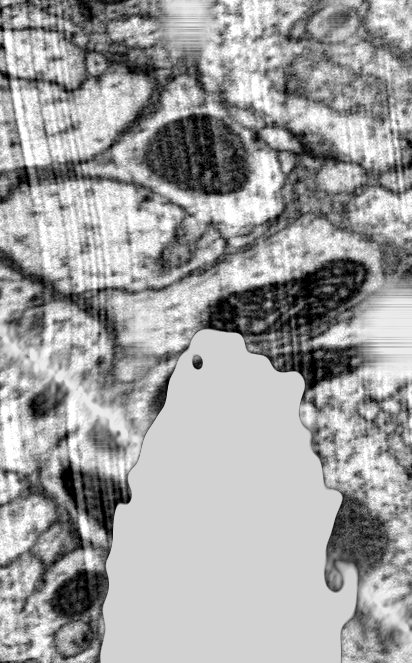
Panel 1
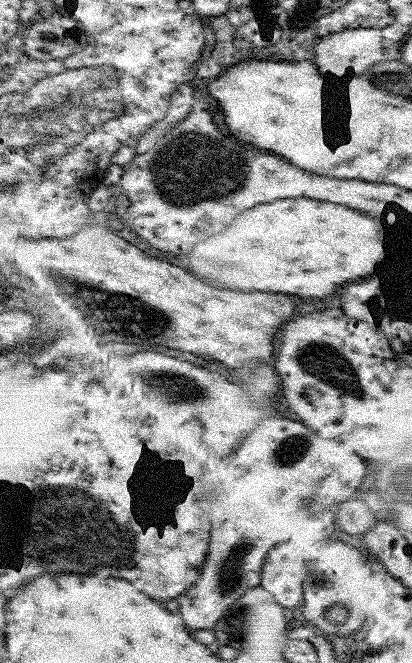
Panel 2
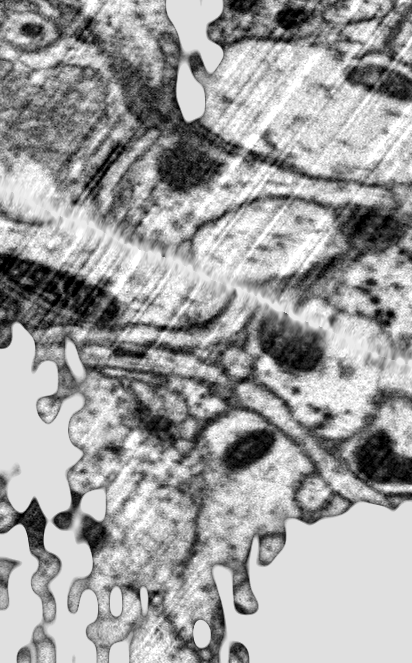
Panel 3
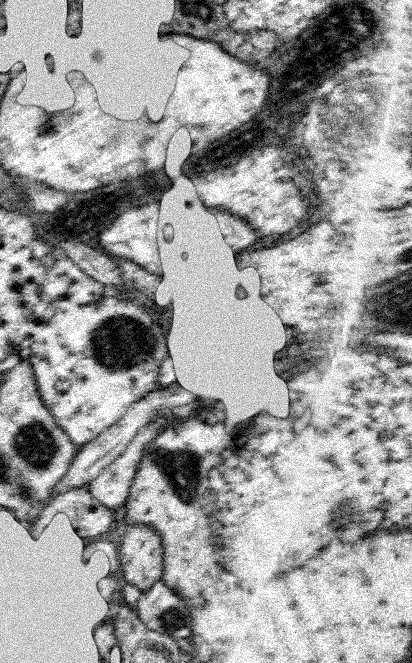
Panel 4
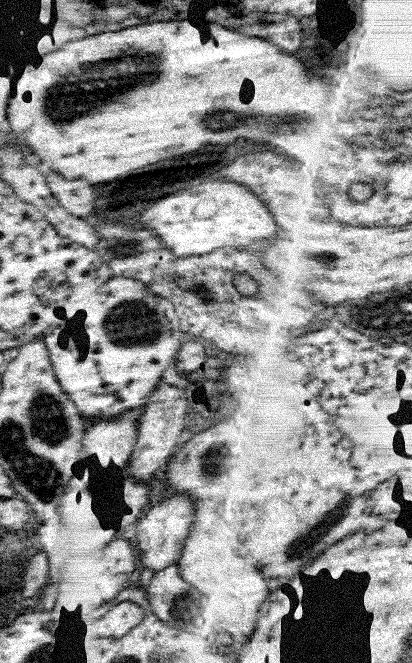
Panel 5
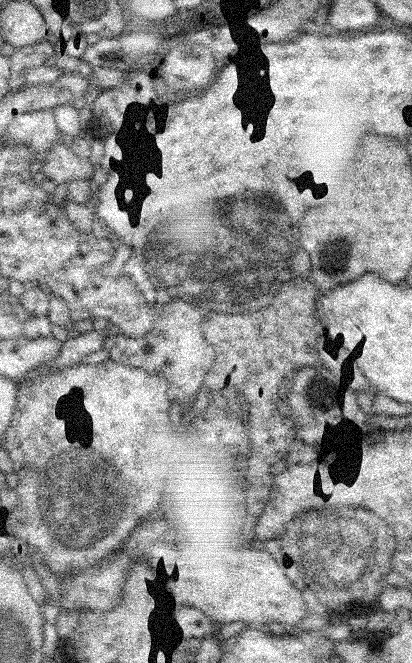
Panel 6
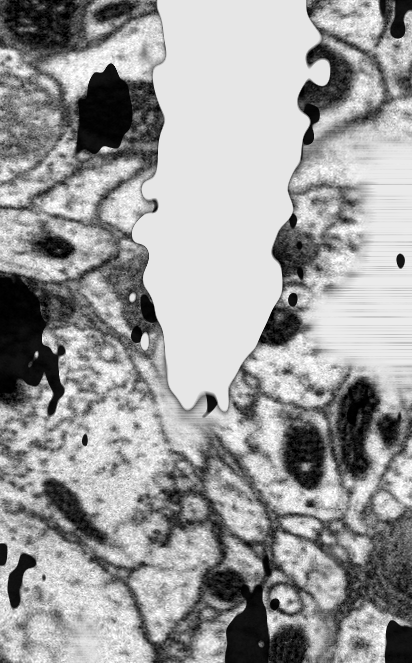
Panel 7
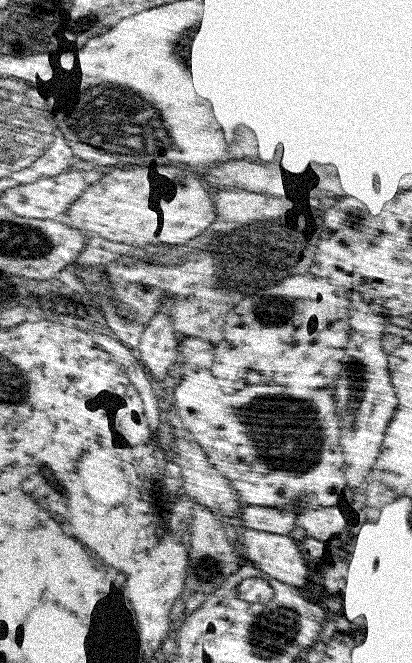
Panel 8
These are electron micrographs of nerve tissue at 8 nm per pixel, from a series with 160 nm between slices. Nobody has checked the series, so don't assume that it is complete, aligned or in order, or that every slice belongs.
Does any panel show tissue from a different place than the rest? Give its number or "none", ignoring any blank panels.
6

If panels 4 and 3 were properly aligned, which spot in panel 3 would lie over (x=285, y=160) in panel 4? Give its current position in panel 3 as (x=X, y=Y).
(x=132, y=154)

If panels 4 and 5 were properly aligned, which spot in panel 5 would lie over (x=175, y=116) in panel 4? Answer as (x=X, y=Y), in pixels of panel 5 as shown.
(x=179, y=111)

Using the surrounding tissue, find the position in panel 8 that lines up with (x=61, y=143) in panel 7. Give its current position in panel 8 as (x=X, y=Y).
(x=66, y=149)

